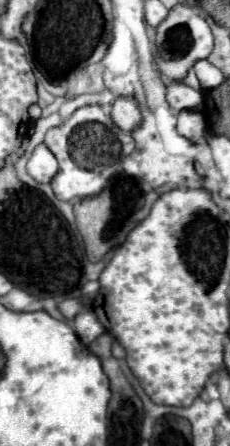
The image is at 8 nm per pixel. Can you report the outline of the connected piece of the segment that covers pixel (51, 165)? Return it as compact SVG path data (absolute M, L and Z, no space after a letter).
M39 144L27 162L27 172L41 184L49 184L57 172L57 160L45 144Z

